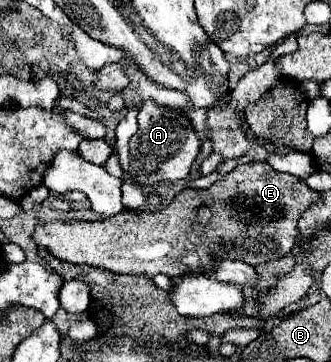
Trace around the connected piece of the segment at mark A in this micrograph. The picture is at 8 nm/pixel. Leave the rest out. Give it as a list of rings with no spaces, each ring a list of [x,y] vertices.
[[[152,99],[142,101],[138,113],[138,131],[130,141],[132,181],[140,187],[154,187],[160,181],[176,183],[184,179],[200,153],[202,139],[196,135],[184,111],[162,107]]]

